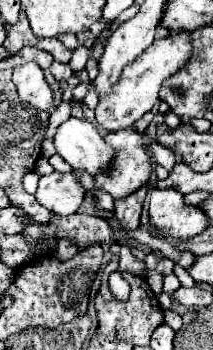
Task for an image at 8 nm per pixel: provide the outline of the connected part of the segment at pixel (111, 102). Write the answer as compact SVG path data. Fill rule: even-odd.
M179 32L179 34L171 34L169 38L155 40L133 64L125 66L125 70L121 72L121 80L113 86L113 92L107 92L105 96L99 98L99 104L95 108L95 122L105 132L129 128L131 124L135 124L145 112L149 112L159 102L157 94L163 80L169 78L179 68L183 68L185 62L189 60L189 54L191 54L189 32Z

